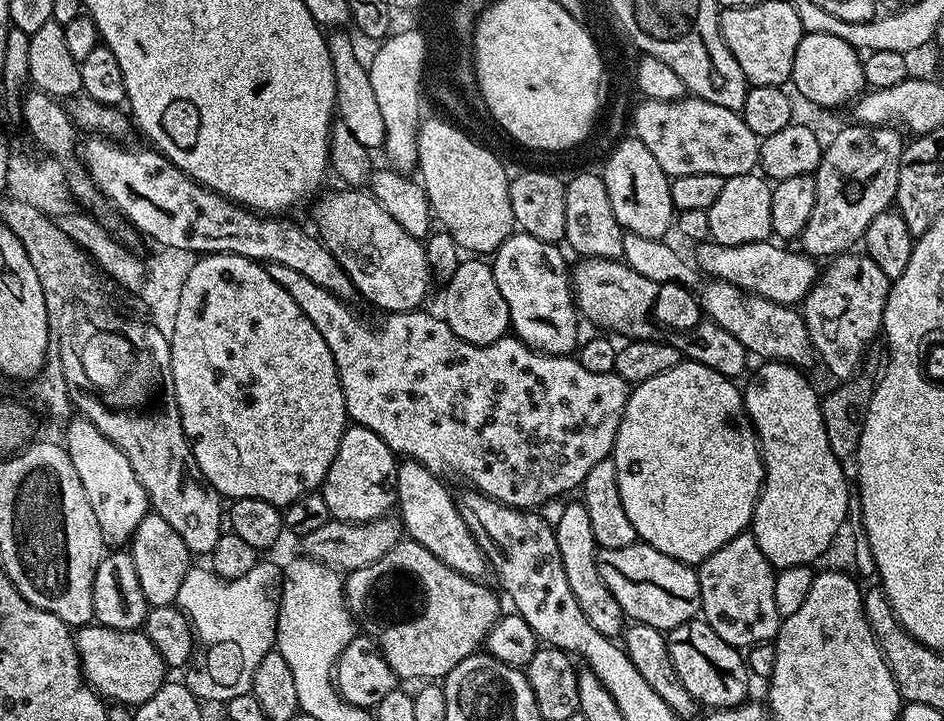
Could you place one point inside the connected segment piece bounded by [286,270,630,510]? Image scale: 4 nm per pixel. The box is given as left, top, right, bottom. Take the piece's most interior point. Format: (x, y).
(522, 427)

